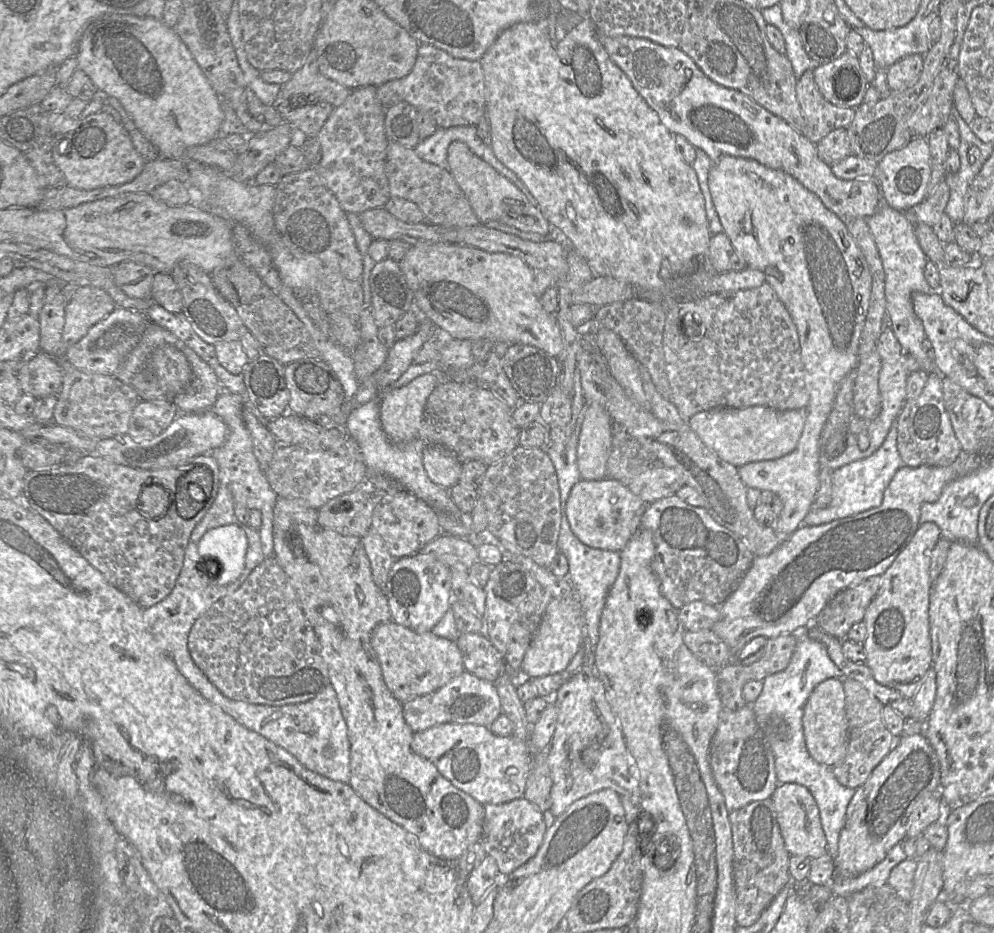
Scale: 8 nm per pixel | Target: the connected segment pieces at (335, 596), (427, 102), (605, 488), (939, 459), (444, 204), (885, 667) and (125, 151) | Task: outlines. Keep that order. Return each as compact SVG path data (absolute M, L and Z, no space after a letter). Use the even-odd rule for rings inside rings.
M278 497L275 503L273 515L273 541L274 558L289 577L290 582L296 591L301 608L317 635L321 646L321 654L328 668L330 683L337 694L340 709L347 724L348 738L350 742L350 782L348 783L366 803L386 816L389 820L405 829L421 848L441 859L458 860L471 845L480 841L483 831L484 806L472 796L456 788L438 771L432 762L421 755L416 754L411 749L414 732L405 722L402 709L403 704L392 695L386 686L380 663L371 646L370 640L373 630L377 625L390 621L392 616L386 595L374 583L370 561L365 552L362 538L343 536L333 530L323 528L318 522L317 509L310 507L303 501Z
M419 44L415 64L410 73L377 88L377 97L384 109L407 102L427 112L438 128L477 126L486 114L484 74L480 60L455 58L429 44Z
M611 478L580 480L571 489L566 516L573 534L585 545L620 553L640 527L647 504L625 485Z
M937 371L930 372L921 394L915 399L906 400L896 420L897 449L903 465L948 466L962 453L961 445L944 406L942 378L943 376Z
M389 140L385 161L390 196L415 203L425 216L425 221L445 228L466 228L479 223L466 196L447 169L419 158L414 148Z
M934 522L919 525L909 544L882 575L880 588L863 619L867 628L863 643L866 665L878 683L897 690L908 699L914 697L932 666L929 571L931 554L940 538L941 530Z
M99 111L95 114L89 115L88 117L86 117L83 120L79 119L79 123L78 123L77 127L72 131L56 134L53 138L52 155L53 155L53 160L54 160L55 164L64 173L66 181L67 181L67 185L77 188L77 189L81 189L81 190L93 190L93 189L97 189L97 188L116 186L116 185L124 184L126 182L130 182L137 175L140 174L140 172L142 171L142 169L145 165L144 159L141 157L141 155L137 152L137 150L133 146L132 140L131 140L128 132L124 128L123 124L117 123L111 115L109 115L103 111Z

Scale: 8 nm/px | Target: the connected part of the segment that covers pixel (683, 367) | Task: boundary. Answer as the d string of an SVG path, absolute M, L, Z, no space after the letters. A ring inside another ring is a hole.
M767 282L753 289L710 294L691 301L668 304L663 351L671 387L670 401L685 419L716 407L741 409L760 405L784 411L808 405L810 395L804 381L797 328L784 304ZM687 313L692 313L695 322L703 323L705 327L700 340L687 337L683 331L683 318Z

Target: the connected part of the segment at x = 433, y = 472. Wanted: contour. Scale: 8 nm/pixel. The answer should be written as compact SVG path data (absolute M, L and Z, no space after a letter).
M427 445L423 451L423 465L429 479L445 489L458 483L462 464L451 450L442 445Z

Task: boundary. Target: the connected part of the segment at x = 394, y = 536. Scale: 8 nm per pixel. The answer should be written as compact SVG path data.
M406 490L386 494L380 499L374 509L372 529L381 536L394 559L417 553L426 544L443 534L436 510Z

